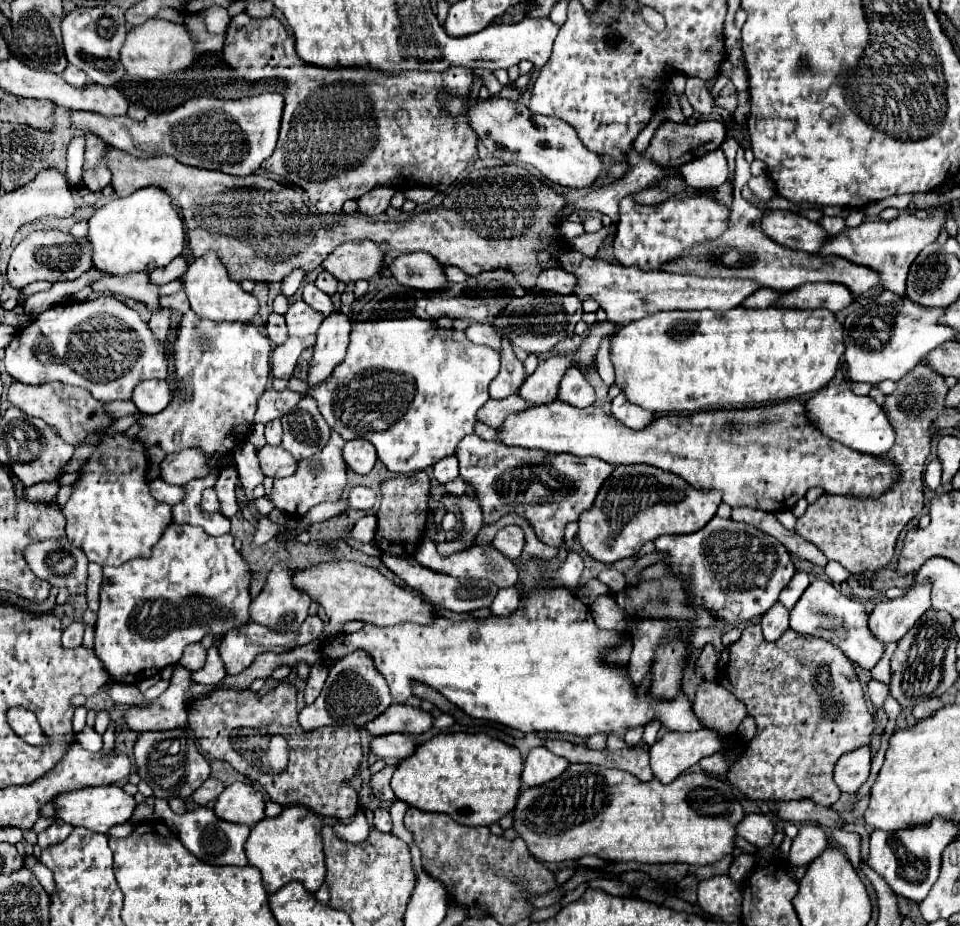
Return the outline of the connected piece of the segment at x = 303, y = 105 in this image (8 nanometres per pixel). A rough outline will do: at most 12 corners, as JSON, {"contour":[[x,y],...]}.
{"contour":[[275,15],[231,19],[237,79],[289,83],[261,167],[319,213],[429,187],[479,137],[435,101],[473,71],[317,67]]}

